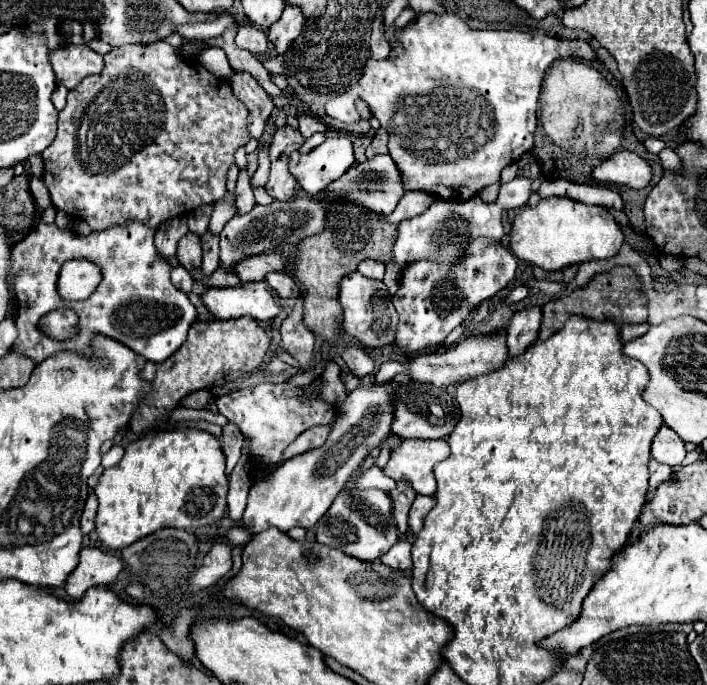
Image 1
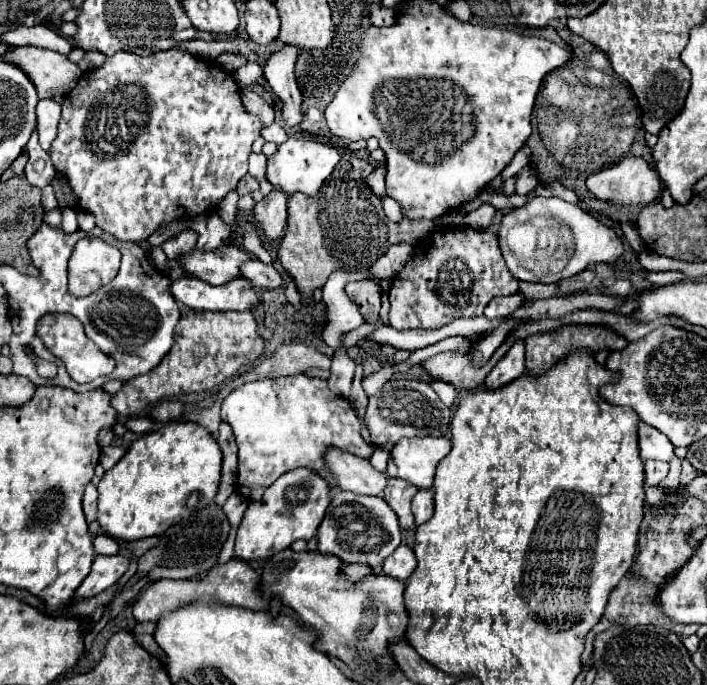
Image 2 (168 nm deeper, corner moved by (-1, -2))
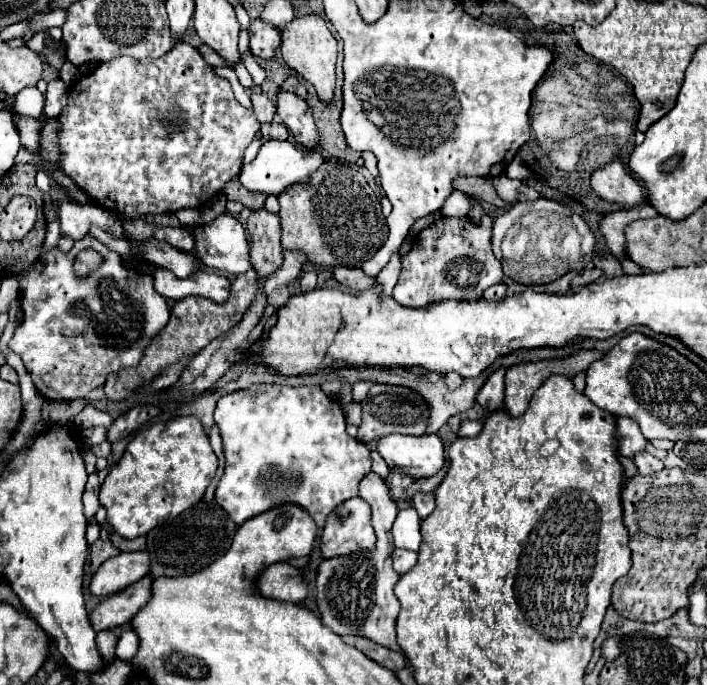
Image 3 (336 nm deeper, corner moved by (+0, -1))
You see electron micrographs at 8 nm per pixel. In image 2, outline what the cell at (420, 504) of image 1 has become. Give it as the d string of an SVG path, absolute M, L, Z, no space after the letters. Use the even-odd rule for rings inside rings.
M420 490L412 500L412 512L416 518L416 526L430 520L434 514L434 492L432 490Z

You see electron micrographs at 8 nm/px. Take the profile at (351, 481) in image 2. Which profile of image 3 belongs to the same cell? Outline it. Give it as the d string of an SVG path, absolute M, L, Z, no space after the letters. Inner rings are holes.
M373 471L363 475L363 479L359 483L359 495L373 509L377 549L373 549L371 555L353 555L353 559L351 559L353 571L347 571L347 557L325 559L319 565L317 603L319 603L319 611L321 611L321 621L327 627L331 627L337 635L361 635L361 637L367 637L367 639L379 643L379 645L399 651L399 645L395 639L395 621L399 615L399 601L393 593L395 583L399 581L399 575L395 573L395 569L391 565L391 553L395 549L393 539L391 539L391 525L393 525L399 509L389 497L385 479L381 479Z

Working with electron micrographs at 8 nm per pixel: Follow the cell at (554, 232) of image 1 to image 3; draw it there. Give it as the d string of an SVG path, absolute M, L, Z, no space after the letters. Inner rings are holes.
M553 199L515 203L493 223L493 251L509 279L523 285L543 285L569 271L585 267L585 257L597 253L597 237L581 215Z

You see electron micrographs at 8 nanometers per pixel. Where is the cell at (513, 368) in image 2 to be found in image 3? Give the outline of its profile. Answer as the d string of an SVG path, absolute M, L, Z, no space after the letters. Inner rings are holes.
M505 367L493 371L489 375L489 379L485 381L485 385L481 387L481 391L477 393L477 403L483 405L487 411L495 411L495 409L503 407L503 399L505 399L505 373L507 373Z

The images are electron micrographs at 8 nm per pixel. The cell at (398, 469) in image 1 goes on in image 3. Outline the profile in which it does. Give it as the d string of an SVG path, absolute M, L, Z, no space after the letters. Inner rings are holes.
M389 435L377 445L389 469L399 469L411 477L433 477L445 465L443 441L439 435Z

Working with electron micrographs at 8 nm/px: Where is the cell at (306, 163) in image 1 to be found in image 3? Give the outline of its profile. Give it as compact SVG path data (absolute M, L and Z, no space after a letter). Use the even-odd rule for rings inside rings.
M269 141L265 143L257 157L243 167L239 179L249 191L259 191L259 193L273 193L279 195L291 185L305 185L309 183L309 177L323 165L325 157L321 155L319 149L301 149L301 145L293 141Z

